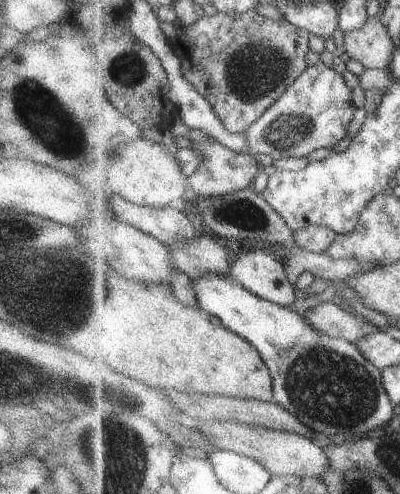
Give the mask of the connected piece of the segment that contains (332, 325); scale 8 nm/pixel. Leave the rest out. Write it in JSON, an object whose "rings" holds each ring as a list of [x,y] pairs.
{"rings":[[[324,300],[314,310],[304,313],[309,317],[309,322],[314,328],[318,328],[325,335],[343,338],[347,341],[358,344],[362,339],[371,334],[382,332],[383,329],[376,327],[374,323],[365,320],[362,316],[357,316],[335,305],[330,300]]]}

